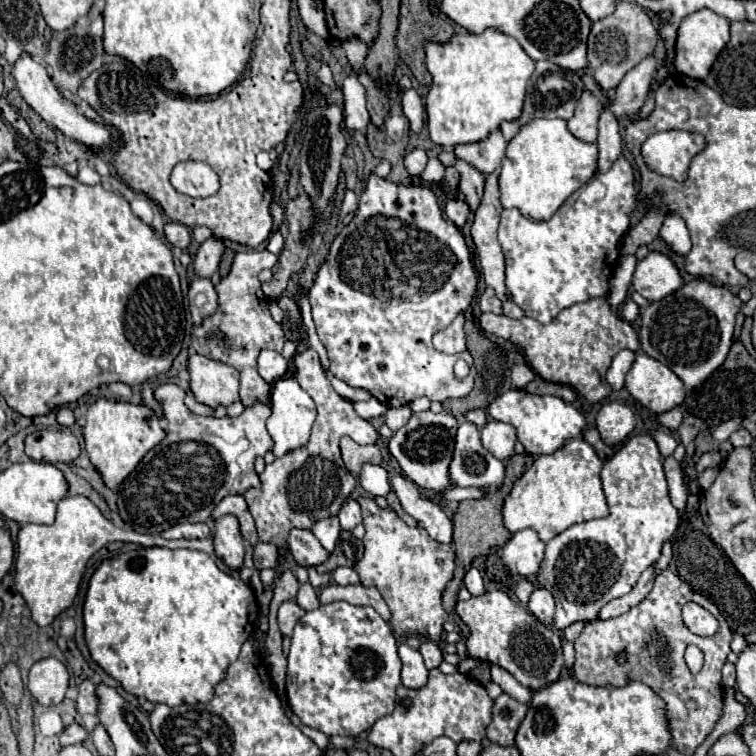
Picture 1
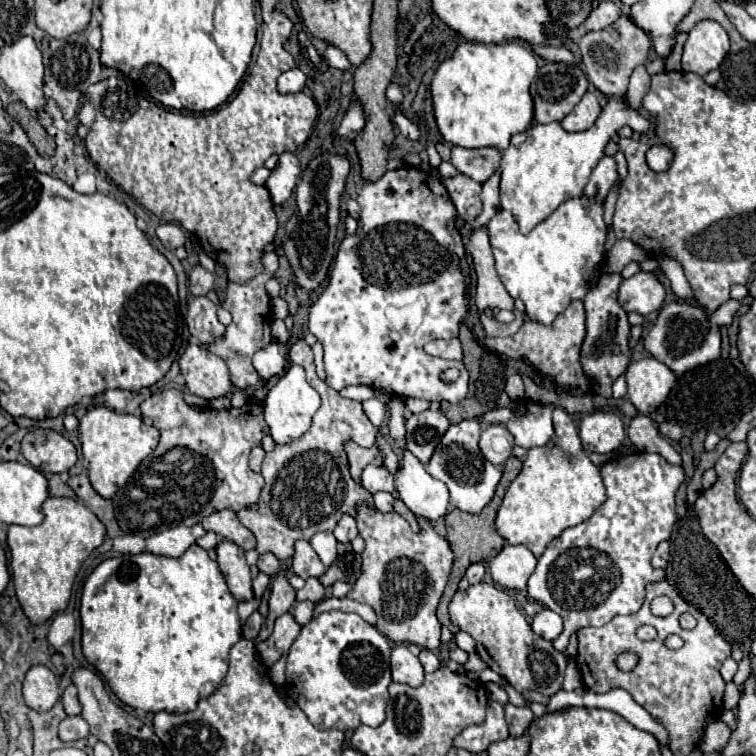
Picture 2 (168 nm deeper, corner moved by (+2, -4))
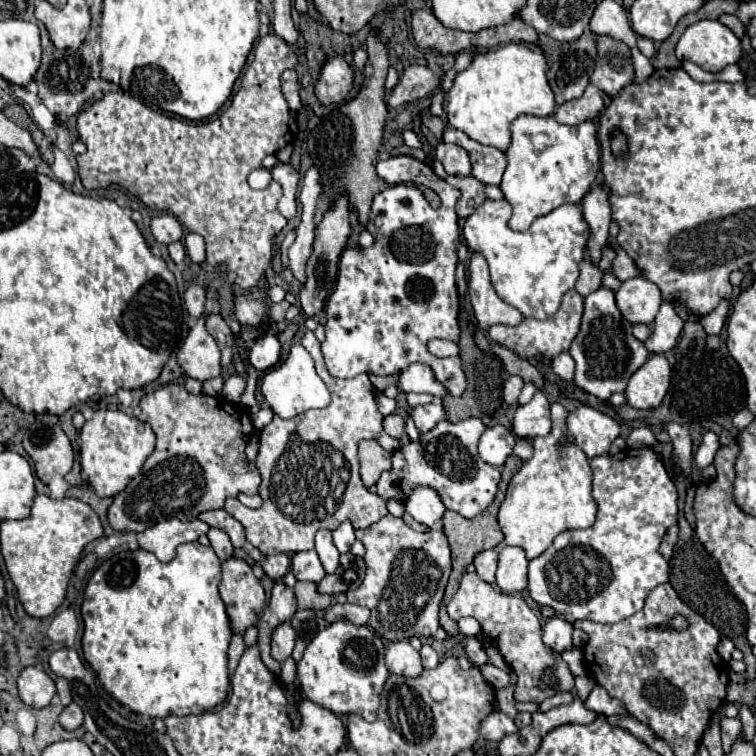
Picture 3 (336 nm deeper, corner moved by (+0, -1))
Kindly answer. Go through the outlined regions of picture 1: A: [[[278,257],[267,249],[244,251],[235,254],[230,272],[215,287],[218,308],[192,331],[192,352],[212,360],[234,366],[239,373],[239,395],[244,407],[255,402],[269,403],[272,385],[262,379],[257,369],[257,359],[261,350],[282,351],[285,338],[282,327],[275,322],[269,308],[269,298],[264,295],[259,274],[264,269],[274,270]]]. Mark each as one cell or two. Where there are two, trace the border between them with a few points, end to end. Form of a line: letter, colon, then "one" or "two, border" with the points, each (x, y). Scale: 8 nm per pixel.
A: one

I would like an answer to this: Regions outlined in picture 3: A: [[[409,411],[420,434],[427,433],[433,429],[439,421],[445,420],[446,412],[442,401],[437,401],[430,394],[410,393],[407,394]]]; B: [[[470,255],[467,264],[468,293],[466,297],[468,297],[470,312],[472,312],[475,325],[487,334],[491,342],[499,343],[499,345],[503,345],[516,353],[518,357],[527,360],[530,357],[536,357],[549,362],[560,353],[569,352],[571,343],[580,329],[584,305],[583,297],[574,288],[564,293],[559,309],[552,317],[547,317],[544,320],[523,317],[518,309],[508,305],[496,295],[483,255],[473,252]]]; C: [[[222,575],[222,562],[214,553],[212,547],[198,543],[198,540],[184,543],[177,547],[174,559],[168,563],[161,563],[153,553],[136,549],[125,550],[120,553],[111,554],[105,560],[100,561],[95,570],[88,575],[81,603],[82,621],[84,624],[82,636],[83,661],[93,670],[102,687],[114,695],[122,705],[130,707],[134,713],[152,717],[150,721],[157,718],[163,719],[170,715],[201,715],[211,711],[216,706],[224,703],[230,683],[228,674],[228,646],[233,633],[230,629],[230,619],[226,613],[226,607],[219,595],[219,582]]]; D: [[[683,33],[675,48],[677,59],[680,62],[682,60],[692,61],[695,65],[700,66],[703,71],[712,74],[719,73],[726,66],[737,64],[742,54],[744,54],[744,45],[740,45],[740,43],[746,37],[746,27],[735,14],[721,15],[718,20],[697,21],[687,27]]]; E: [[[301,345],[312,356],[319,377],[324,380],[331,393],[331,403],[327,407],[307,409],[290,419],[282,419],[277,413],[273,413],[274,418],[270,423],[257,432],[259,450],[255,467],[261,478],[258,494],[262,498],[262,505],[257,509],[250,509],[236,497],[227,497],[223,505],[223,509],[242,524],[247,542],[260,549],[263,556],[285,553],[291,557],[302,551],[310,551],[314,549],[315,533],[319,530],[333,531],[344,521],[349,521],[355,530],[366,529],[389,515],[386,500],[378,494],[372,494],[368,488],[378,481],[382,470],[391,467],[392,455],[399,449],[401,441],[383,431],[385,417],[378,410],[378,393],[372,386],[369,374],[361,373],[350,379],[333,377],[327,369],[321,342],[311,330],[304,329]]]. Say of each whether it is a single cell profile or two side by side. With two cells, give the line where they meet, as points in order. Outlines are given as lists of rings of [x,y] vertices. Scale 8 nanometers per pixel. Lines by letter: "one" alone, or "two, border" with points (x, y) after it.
A: two, border (436, 400), (422, 404), (409, 409)
B: two, border (523, 317), (514, 325), (494, 324), (486, 333)
C: one
D: two, border (717, 20), (725, 24), (742, 39)
E: two, border (392, 453), (375, 438), (362, 439), (357, 444), (358, 471), (363, 484), (367, 488)

